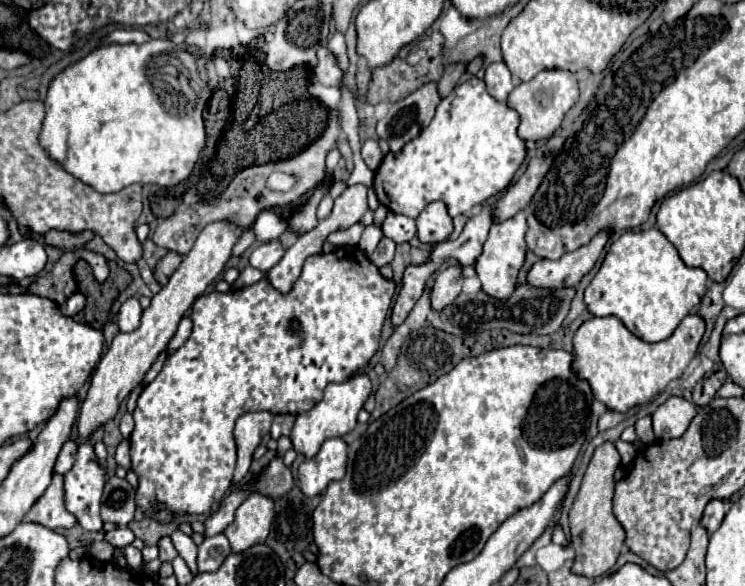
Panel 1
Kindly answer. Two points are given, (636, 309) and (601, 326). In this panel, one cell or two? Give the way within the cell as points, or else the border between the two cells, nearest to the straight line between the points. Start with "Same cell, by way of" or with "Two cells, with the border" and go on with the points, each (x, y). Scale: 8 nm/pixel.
Two cells, with the border (591, 316), (617, 317), (636, 337), (644, 341), (658, 342), (671, 337), (682, 322), (682, 319), (696, 311)

